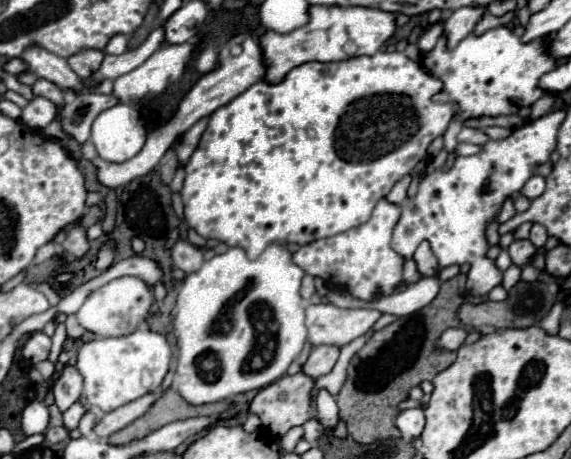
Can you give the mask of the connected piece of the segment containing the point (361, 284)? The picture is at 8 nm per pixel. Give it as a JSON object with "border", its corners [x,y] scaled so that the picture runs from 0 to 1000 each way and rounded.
{"border":[[[667,431],[650,475],[615,501],[587,510],[580,519],[552,523],[513,549],[513,571],[534,588],[534,597],[566,606],[580,632],[611,636],[618,649],[650,654],[660,645],[681,645],[706,627],[706,558],[685,540],[685,505],[702,471],[702,449]]]}

